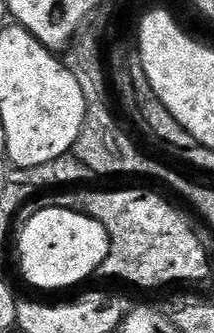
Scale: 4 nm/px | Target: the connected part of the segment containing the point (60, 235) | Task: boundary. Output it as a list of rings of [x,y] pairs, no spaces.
[[[50,205],[44,206],[44,211],[39,211],[23,227],[19,235],[19,267],[23,275],[35,287],[43,291],[59,291],[62,287],[75,287],[83,283],[92,274],[98,272],[99,266],[105,261],[105,257],[111,248],[109,233],[101,221],[93,217],[83,215],[80,211],[70,211]]]

